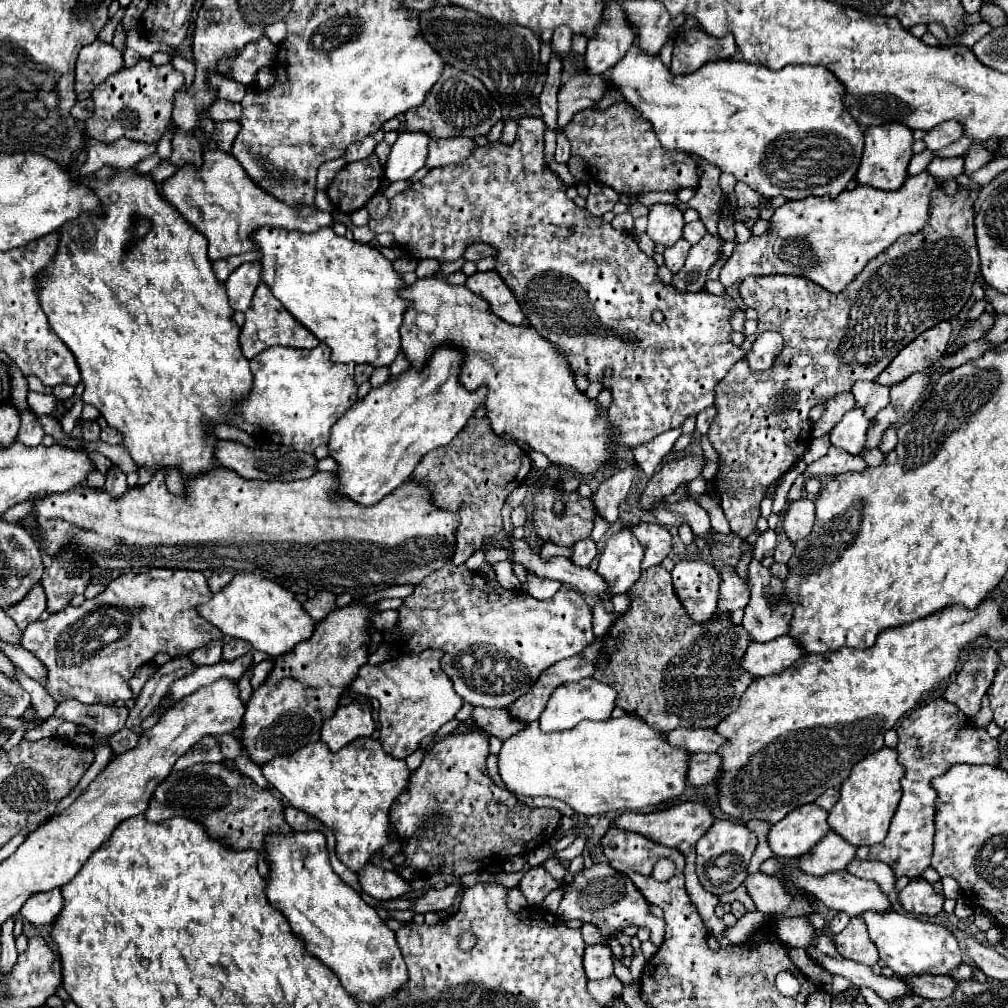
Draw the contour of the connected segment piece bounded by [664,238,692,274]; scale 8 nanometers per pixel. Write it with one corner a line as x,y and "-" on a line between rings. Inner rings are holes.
682,238
682,240
678,240
674,246
670,246
670,248
664,250
666,266
668,266
668,270
670,270
672,274
676,274
676,272
680,272
680,270
684,268
684,262
686,262
686,258
688,258
688,250
690,250
690,248
692,248
692,244
688,244
688,242

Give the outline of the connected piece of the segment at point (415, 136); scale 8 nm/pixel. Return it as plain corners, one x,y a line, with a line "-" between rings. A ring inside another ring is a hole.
400,132
384,166
386,180
396,182
412,178
426,164
428,140
424,132

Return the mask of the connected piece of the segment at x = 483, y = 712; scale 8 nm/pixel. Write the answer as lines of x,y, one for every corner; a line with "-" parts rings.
474,708
472,712
476,726
484,728
490,736
506,742
512,734
518,734
526,722
516,720
508,708

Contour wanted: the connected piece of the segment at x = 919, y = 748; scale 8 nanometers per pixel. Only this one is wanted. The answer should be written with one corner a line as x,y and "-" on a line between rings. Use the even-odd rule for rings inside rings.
944,698
932,700
926,706
910,712
898,726
898,760
906,768
902,784
902,800
896,810
896,818
892,818
890,832
882,840
870,848
870,860
880,860
892,866
894,874
918,878
924,868
930,866
932,858
932,836
936,824
936,790
932,790
932,778
946,774
954,764
1000,764
998,740
992,738
986,730
976,728
966,722
966,716
956,710

